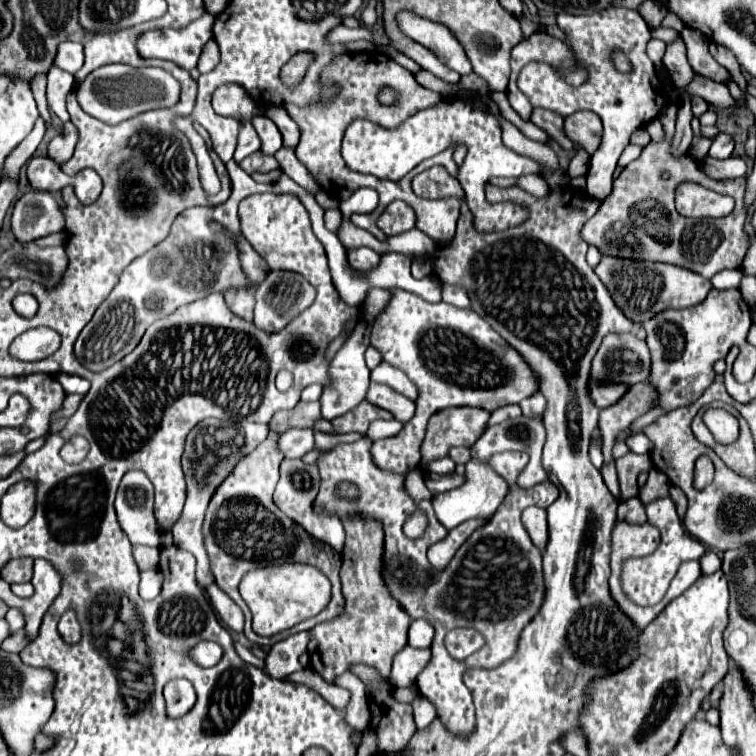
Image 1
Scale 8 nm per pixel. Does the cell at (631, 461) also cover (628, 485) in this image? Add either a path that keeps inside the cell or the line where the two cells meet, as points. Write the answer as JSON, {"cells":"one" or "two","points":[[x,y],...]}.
{"cells":"one","points":[[623,472]]}

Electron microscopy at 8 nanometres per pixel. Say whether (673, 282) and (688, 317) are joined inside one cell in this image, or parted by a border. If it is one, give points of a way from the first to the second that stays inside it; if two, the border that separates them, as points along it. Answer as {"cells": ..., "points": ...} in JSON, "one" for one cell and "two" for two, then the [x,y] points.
{"cells":"two","points":[[647,320],[671,307],[682,309],[696,306],[696,304],[703,302],[708,292],[713,289]]}

